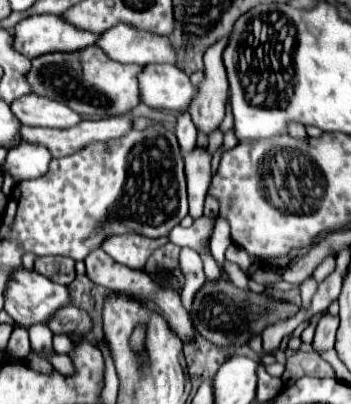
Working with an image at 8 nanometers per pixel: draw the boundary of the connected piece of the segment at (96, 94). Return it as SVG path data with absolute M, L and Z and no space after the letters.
M98 46L84 48L78 52L52 52L38 56L32 60L32 70L28 74L28 82L32 84L32 92L64 102L72 110L76 110L84 120L88 118L104 118L106 116L122 116L132 112L142 98L138 88L138 74L142 66L136 64L120 64L104 54Z

